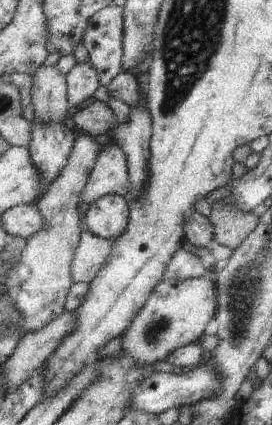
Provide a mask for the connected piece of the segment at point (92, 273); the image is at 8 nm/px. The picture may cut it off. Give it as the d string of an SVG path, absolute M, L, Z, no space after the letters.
M85 228L72 263L75 283L93 283L101 273L101 269L107 265L111 249L113 249L113 239L99 237Z

